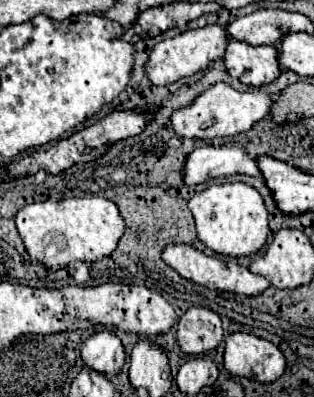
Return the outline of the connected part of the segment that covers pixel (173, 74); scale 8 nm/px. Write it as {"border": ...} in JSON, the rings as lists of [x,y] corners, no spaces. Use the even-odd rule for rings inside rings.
{"border":[[[218,24],[182,32],[176,38],[158,42],[152,48],[150,58],[148,58],[148,66],[146,66],[146,74],[148,74],[152,84],[168,86],[168,84],[172,84],[172,82],[176,82],[180,78],[186,78],[186,76],[192,76],[192,74],[196,74],[200,70],[206,70],[214,60],[224,58],[228,42],[230,42],[230,38],[226,34],[226,28],[222,28]]]}

